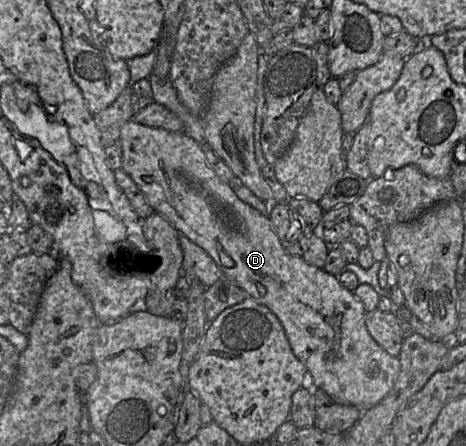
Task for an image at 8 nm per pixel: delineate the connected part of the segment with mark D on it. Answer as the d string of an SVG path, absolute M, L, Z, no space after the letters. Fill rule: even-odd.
M133 120L128 121L121 128L118 141L122 146L121 168L133 179L143 192L150 207L155 212L164 216L179 233L185 235L192 242L205 250L226 277L242 288L254 300L269 308L277 316L284 328L293 353L307 368L308 384L310 387L322 389L339 404L353 405L362 411L366 411L376 405L390 392L400 371L400 361L398 357L391 356L387 353L368 332L365 322L366 310L362 301L354 295L353 291L344 288L339 283L338 276L329 274L322 268L307 263L302 257L291 255L285 249L283 243L274 231L269 216L261 213L238 198L233 187L229 183L222 181L208 165L201 144L184 132L171 132L162 128L146 126Z

